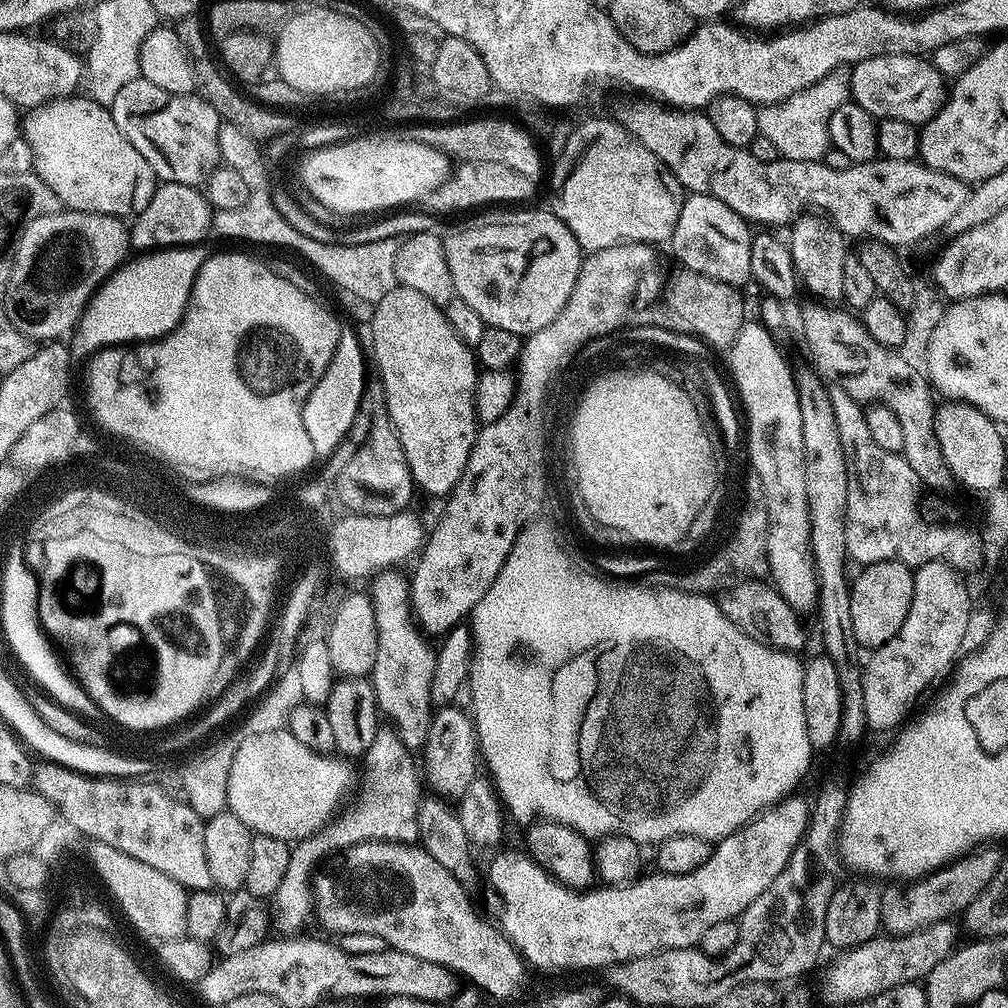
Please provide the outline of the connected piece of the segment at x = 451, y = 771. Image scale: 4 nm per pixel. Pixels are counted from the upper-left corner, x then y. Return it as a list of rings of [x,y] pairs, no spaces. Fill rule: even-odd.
[[[457,706],[439,709],[433,715],[428,726],[428,737],[422,749],[422,772],[426,777],[426,784],[433,788],[440,796],[449,796],[452,802],[459,801],[461,796],[477,779],[476,760],[478,764],[478,741],[474,720],[467,711]]]

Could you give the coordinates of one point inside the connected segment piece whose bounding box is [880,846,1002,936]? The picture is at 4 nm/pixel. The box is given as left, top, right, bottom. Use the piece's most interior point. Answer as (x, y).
(926, 902)

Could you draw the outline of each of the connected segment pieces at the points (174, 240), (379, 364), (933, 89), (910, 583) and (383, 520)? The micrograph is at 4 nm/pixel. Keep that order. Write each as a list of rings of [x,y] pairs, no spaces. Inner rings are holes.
[[[163,181],[156,187],[145,210],[137,213],[135,224],[131,225],[129,236],[132,248],[140,252],[155,251],[165,247],[196,246],[213,227],[214,209],[207,195],[195,185]],[[176,231],[184,236],[176,236]]]
[[[394,287],[390,290],[390,294],[386,294],[386,298],[382,298],[371,309],[372,311],[372,352],[376,355],[376,368],[378,378],[384,384],[384,402],[388,406],[388,416],[392,420],[392,426],[396,433],[400,436],[400,441],[404,445],[404,453],[406,454],[406,462],[412,471],[412,478],[417,489],[425,488],[432,496],[447,497],[453,486],[458,482],[458,478],[462,474],[462,470],[466,466],[466,462],[470,458],[470,450],[476,441],[478,431],[478,421],[476,419],[476,377],[478,375],[478,361],[474,355],[473,349],[462,342],[462,338],[458,338],[458,334],[454,334],[454,330],[450,326],[450,322],[446,322],[444,317],[444,309],[441,305],[434,303],[430,298],[426,298],[426,294],[418,294],[418,290],[410,290],[409,288]]]
[[[875,56],[858,62],[851,69],[850,96],[862,110],[880,120],[923,126],[945,106],[946,78],[933,66],[931,59],[924,56]]]
[[[901,560],[874,562],[859,571],[860,577],[851,581],[849,594],[853,636],[861,649],[871,650],[890,642],[890,638],[902,630],[914,598],[914,572]]]
[[[412,510],[389,516],[351,514],[347,520],[335,527],[333,540],[328,548],[330,560],[339,561],[341,569],[348,573],[359,573],[363,578],[371,578],[380,571],[399,565],[396,563],[402,560],[411,561],[421,551],[425,538],[425,531]]]

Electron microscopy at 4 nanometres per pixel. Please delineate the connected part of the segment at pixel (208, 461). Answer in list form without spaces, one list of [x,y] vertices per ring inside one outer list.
[[[220,252],[217,256],[209,255],[205,259],[203,266],[198,270],[196,281],[192,287],[192,292],[188,296],[188,305],[184,307],[184,316],[177,324],[173,332],[167,332],[165,336],[161,336],[155,340],[147,342],[133,342],[124,347],[111,346],[101,348],[87,361],[88,369],[84,372],[84,396],[88,399],[87,411],[99,420],[105,420],[108,428],[112,432],[124,432],[124,436],[132,436],[132,440],[140,440],[140,444],[149,444],[152,449],[162,454],[170,454],[171,460],[180,460],[186,463],[200,464],[203,468],[210,468],[212,471],[223,471],[229,469],[233,476],[239,478],[247,478],[249,481],[269,482],[274,479],[284,480],[288,476],[292,476],[295,472],[304,472],[311,466],[312,462],[317,459],[313,443],[310,442],[310,435],[306,432],[306,427],[303,425],[303,404],[310,398],[311,391],[314,390],[315,384],[322,378],[324,371],[330,366],[331,358],[335,354],[335,348],[340,342],[340,330],[342,327],[341,321],[336,321],[318,301],[312,296],[307,296],[302,289],[296,284],[291,284],[284,276],[279,276],[276,272],[271,272],[264,264],[259,264],[252,256],[243,256],[240,252]]]

